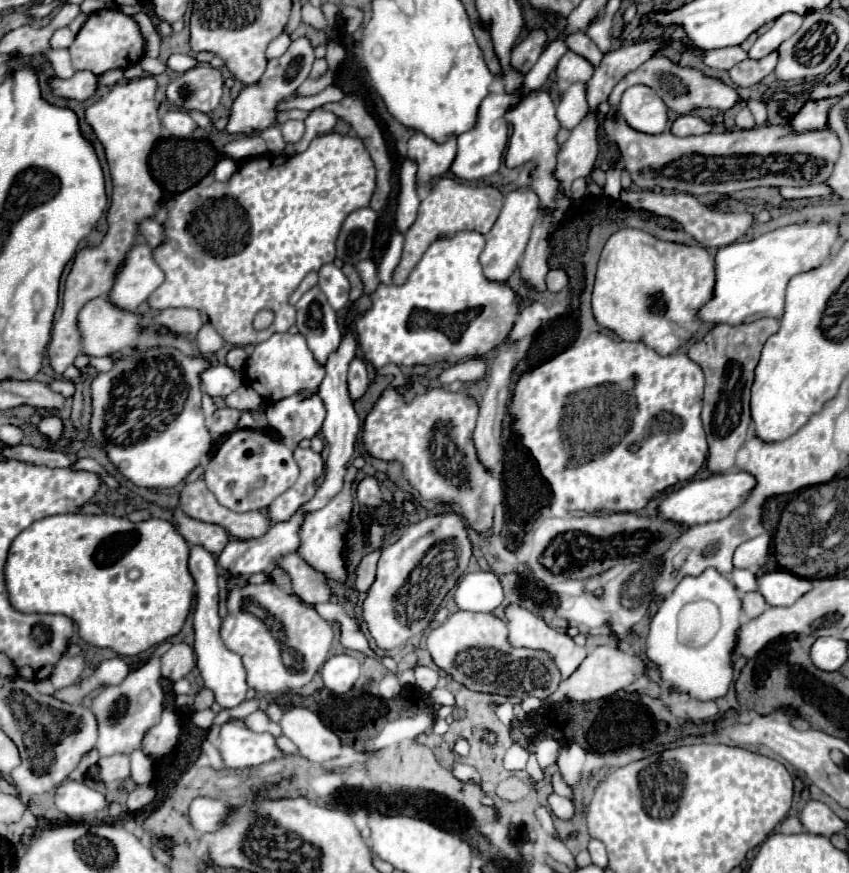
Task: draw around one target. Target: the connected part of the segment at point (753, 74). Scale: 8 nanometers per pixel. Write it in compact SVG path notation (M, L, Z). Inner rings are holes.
M777 51L769 53L767 57L753 61L753 59L745 59L743 61L743 69L739 63L739 69L729 69L729 77L737 87L751 87L755 83L761 83L777 65Z

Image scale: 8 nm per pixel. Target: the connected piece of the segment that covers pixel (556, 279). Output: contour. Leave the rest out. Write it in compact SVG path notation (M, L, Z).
M553 271L553 273L555 273L555 275L551 275L549 281L547 281L547 289L553 291L553 293L557 293L557 291L561 291L561 289L567 285L567 277L565 277L565 273L561 273L561 271Z

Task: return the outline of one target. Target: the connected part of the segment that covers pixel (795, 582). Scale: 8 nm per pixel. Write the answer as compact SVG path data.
M789 571L765 573L757 579L757 589L769 605L791 605L811 589L811 581Z

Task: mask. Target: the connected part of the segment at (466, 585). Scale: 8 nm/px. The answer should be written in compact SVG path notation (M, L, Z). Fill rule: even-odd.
M477 571L467 573L459 579L455 591L455 603L463 611L477 611L477 613L491 613L503 603L503 587L495 573L491 571Z

